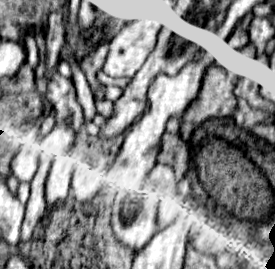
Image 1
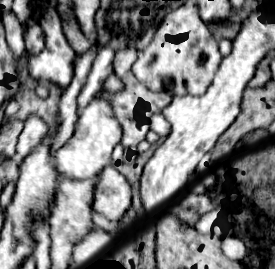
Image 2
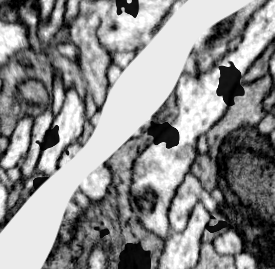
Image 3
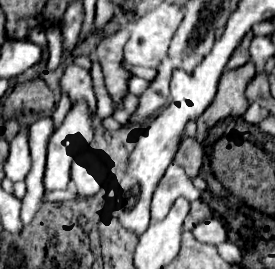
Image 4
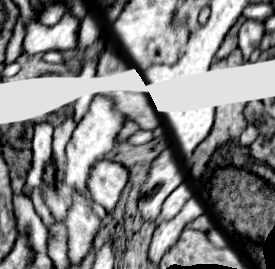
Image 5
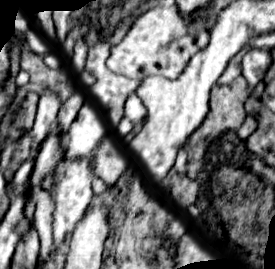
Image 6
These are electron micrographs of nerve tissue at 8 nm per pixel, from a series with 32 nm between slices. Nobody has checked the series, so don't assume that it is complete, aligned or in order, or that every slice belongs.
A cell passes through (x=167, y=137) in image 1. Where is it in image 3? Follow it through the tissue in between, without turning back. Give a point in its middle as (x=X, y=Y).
(x=203, y=167)

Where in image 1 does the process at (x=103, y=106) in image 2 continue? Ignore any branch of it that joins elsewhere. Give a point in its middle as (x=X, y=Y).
(x=57, y=185)

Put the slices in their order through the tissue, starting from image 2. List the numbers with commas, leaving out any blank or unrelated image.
2, 6, 5, 3, 4, 1

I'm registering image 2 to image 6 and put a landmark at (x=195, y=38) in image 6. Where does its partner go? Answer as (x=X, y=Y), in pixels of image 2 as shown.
(x=216, y=44)

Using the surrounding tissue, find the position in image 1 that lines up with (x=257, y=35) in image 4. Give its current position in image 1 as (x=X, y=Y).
(x=260, y=17)

